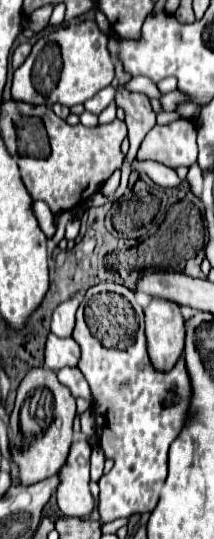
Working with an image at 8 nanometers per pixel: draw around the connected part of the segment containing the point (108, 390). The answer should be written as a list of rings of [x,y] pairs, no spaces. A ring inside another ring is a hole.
[[[120,285],[118,293],[130,301],[134,311],[136,325],[132,327],[132,335],[128,333],[128,327],[126,331],[118,331],[118,325],[112,333],[106,333],[102,323],[90,323],[86,319],[84,305],[80,305],[76,312],[76,325],[72,331],[72,339],[80,345],[78,369],[84,373],[92,391],[90,395],[98,445],[104,457],[114,461],[112,471],[98,483],[100,495],[96,511],[100,515],[100,523],[110,523],[118,517],[130,517],[134,513],[142,515],[154,511],[168,473],[168,447],[184,429],[184,423],[190,415],[190,377],[184,359],[178,359],[168,373],[156,371],[146,353],[142,307],[138,319],[134,293]],[[168,393],[176,395],[176,403],[166,407],[162,401]]]

